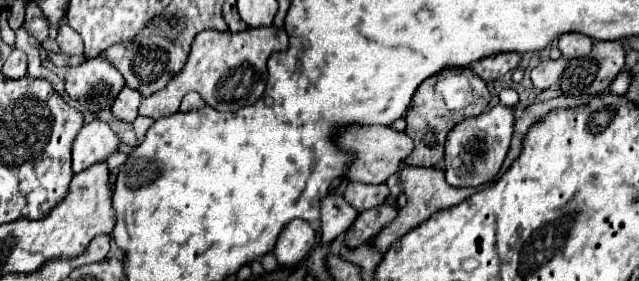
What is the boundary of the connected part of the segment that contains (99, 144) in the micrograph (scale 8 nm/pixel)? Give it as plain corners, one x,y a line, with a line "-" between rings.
103,121
87,123
77,133
73,147
71,147
73,171
79,173
79,171
91,167
93,163
107,159
111,153
117,151
117,145
119,145
119,139
107,123
103,123

